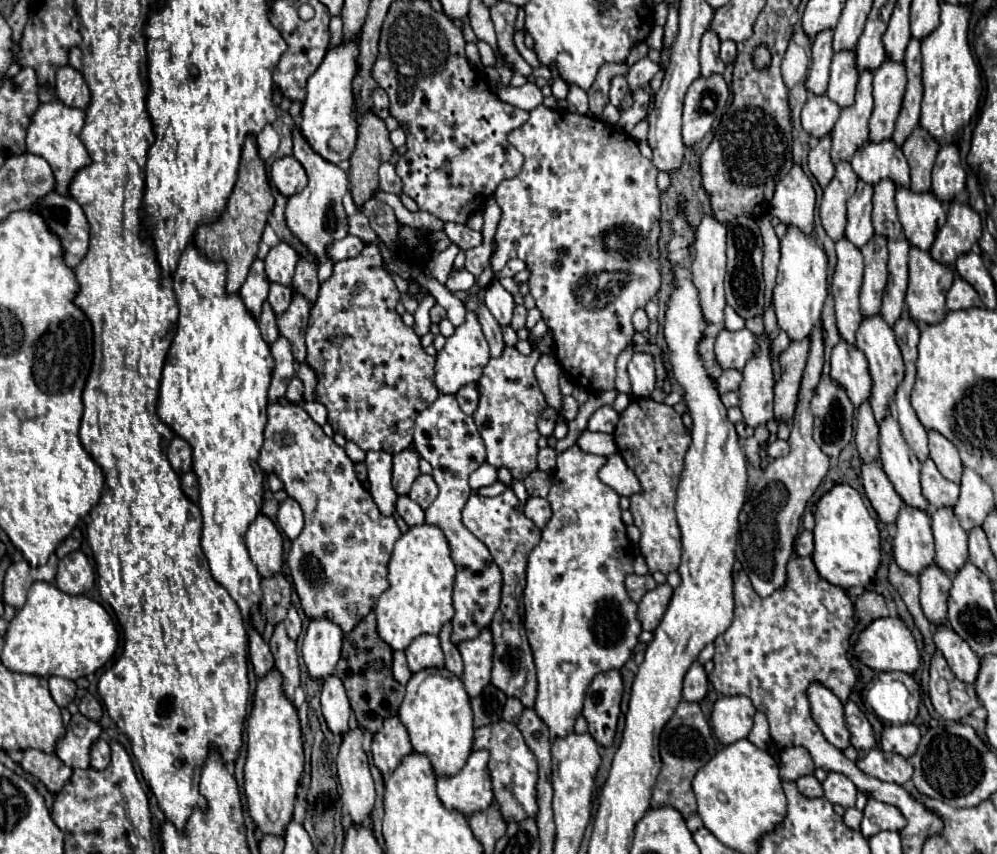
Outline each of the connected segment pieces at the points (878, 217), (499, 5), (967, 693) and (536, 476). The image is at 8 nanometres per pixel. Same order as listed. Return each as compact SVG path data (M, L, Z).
M879 181L873 193L873 227L877 235L883 235L887 239L903 237L903 229L895 209L895 189L897 187L893 185L893 181Z
M497 1L491 7L491 21L495 25L495 33L497 33L497 43L499 49L503 53L503 57L515 65L515 71L529 77L531 75L531 67L523 61L523 57L519 55L519 51L513 45L513 31L515 31L515 15L517 15L517 7L507 3L507 1Z
M937 651L931 659L929 699L935 711L949 721L961 721L979 707L975 687L963 685L949 669L945 657Z
M535 471L531 473L525 481L523 481L527 493L531 497L547 497L549 493L549 487L551 487L551 475L549 473L543 473L543 471Z

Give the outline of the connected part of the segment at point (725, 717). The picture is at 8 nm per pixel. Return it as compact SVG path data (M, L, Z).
M723 697L713 705L711 711L711 727L715 737L729 745L731 741L745 739L753 727L755 707L751 705L749 697Z

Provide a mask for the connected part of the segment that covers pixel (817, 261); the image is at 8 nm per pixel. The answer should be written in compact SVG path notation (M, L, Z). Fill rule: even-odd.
M787 229L787 235L781 239L781 261L779 261L779 273L777 283L773 289L773 309L777 317L777 325L781 331L789 335L791 341L803 341L809 337L815 323L821 321L821 309L823 301L827 297L827 255L821 247L817 247L815 237L801 233L799 229Z

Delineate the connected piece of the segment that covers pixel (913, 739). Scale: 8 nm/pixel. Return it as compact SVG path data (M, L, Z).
M913 723L907 725L885 725L881 731L879 745L883 751L893 751L903 757L911 757L919 745L919 729Z

